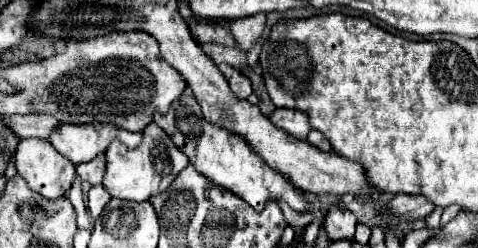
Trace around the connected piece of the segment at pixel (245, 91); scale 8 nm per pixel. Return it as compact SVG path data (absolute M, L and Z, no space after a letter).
M226 63L218 65L218 69L220 69L222 75L226 77L226 81L230 83L230 89L234 91L234 95L236 95L238 99L248 99L248 95L252 93L250 79L248 79L244 73L240 73L238 69L234 69L234 67L226 65Z

